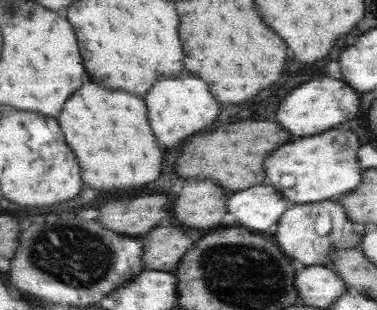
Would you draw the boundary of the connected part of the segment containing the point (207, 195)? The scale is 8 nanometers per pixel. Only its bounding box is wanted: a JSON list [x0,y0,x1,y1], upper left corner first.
[171,180,228,228]

